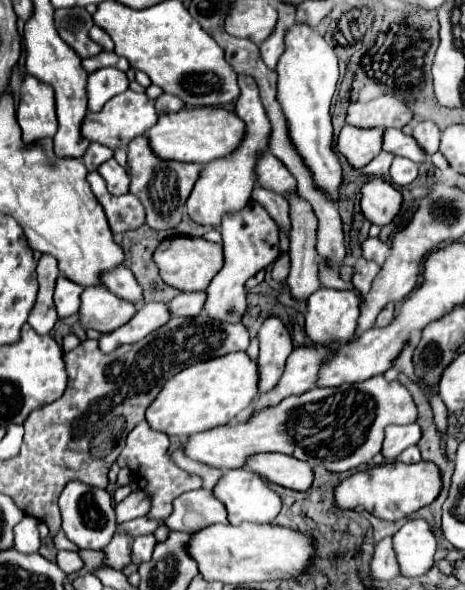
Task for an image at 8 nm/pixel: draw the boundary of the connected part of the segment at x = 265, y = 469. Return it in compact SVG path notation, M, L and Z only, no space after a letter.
M282 453L252 455L250 459L246 459L246 467L268 479L270 483L296 491L306 491L314 479L312 467L308 463Z

